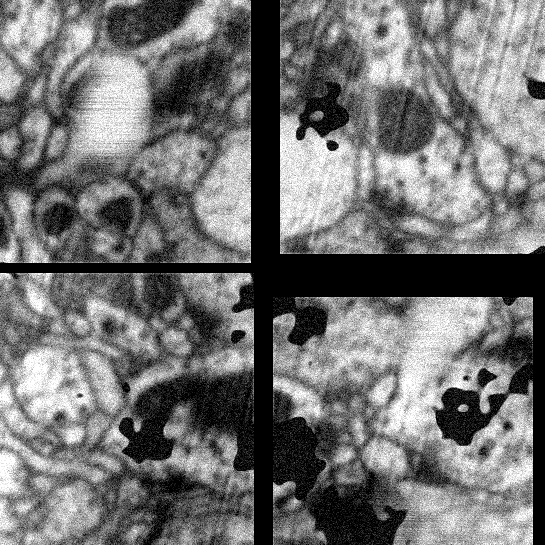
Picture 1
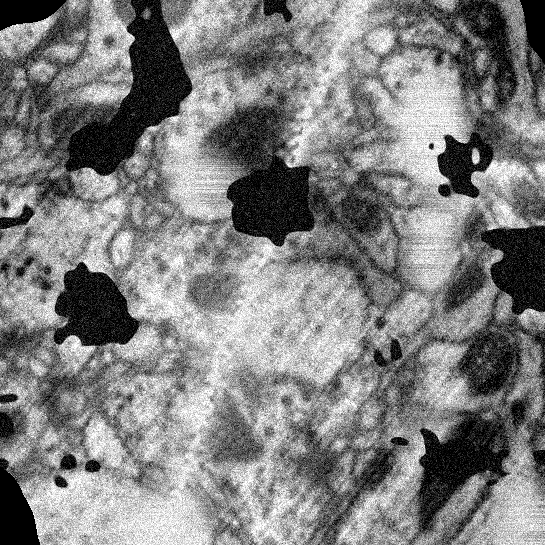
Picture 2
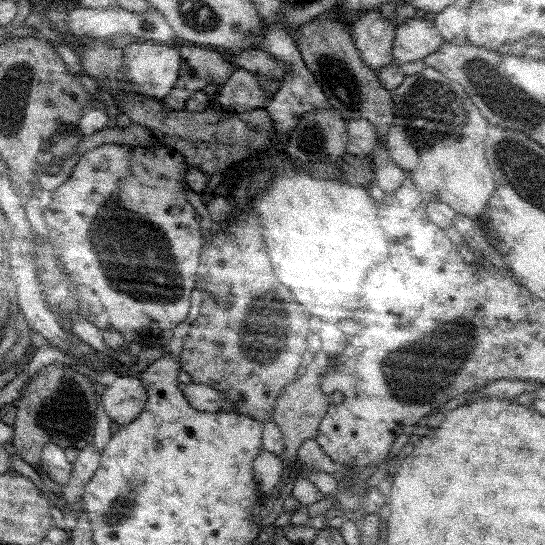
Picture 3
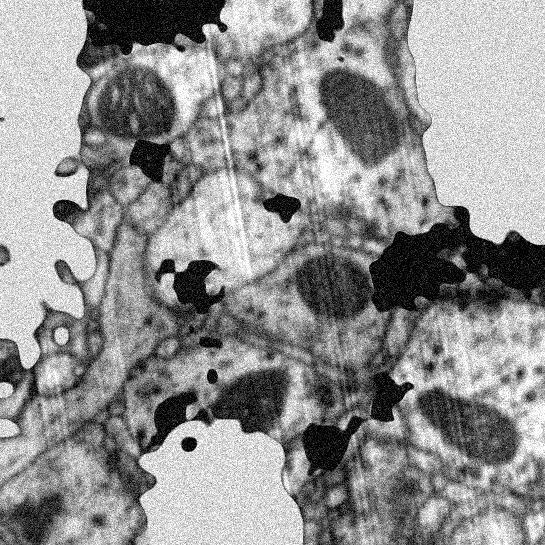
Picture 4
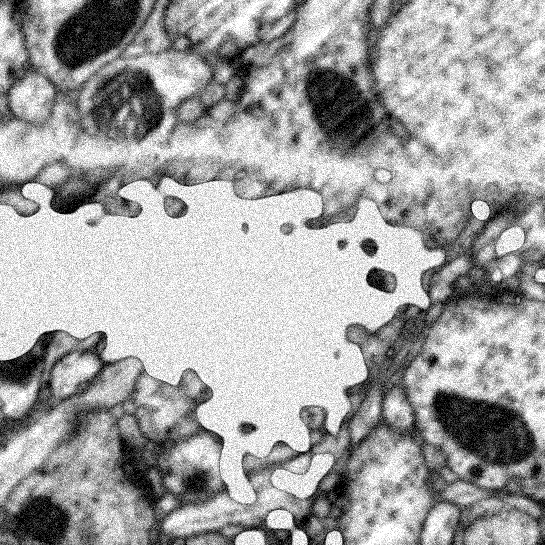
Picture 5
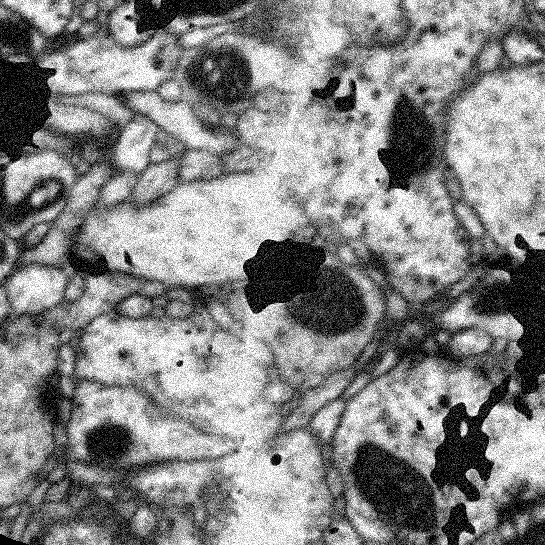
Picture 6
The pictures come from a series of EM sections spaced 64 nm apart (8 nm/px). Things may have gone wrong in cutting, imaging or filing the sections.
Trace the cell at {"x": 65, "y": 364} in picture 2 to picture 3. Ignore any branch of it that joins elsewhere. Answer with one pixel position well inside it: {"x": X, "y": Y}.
{"x": 266, "y": 469}

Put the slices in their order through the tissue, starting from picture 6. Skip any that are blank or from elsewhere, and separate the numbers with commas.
6, 5, 4, 3, 2, 1

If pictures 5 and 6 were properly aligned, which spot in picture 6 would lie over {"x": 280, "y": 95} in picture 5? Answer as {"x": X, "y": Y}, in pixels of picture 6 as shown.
{"x": 364, "y": 109}

